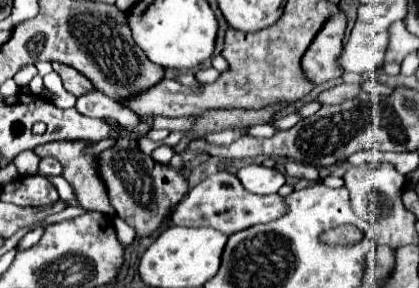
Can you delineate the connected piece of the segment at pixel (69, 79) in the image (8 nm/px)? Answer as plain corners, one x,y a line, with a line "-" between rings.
53,62
53,70
61,76
63,88
67,92
71,92
73,96
77,96
77,98
83,96
83,94
87,94
87,92
91,92
91,90
95,90
95,86
81,72
73,70
71,66
65,66
61,62

